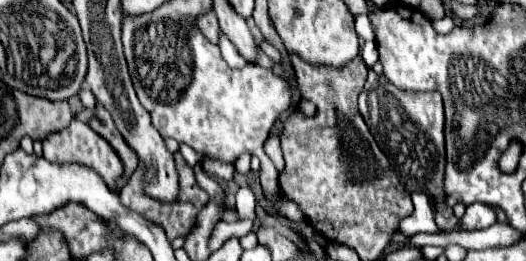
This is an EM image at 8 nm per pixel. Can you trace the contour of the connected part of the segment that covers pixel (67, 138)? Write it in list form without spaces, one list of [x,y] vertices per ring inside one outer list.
[[[73,119],[69,123],[67,129],[59,131],[59,133],[51,133],[49,137],[45,137],[43,141],[43,157],[47,161],[53,161],[53,163],[79,163],[79,165],[87,165],[91,167],[93,171],[97,171],[101,175],[101,179],[107,183],[109,189],[117,189],[117,181],[121,179],[123,175],[123,161],[121,157],[117,155],[117,151],[103,139],[99,137],[99,133],[95,133],[89,125]]]

